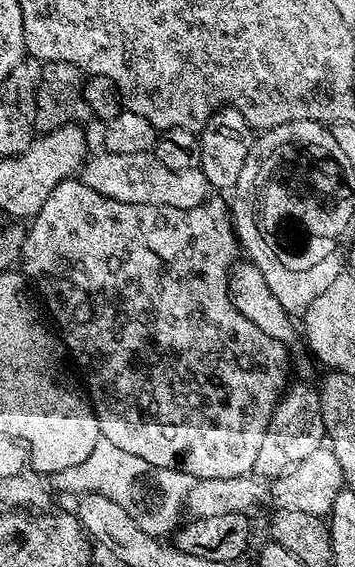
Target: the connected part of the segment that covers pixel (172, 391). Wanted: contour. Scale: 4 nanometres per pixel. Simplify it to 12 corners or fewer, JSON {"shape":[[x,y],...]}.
{"shape":[[71,177],[21,270],[99,436],[251,474],[288,347],[217,197]]}

